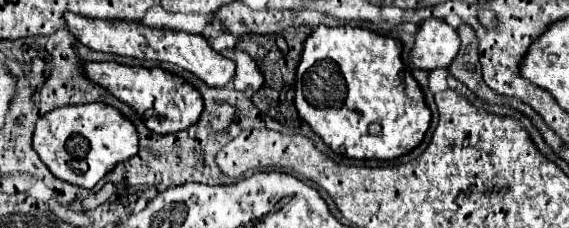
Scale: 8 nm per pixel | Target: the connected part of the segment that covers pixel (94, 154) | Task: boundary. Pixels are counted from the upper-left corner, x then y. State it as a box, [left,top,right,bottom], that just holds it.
[34,102,138,188]

